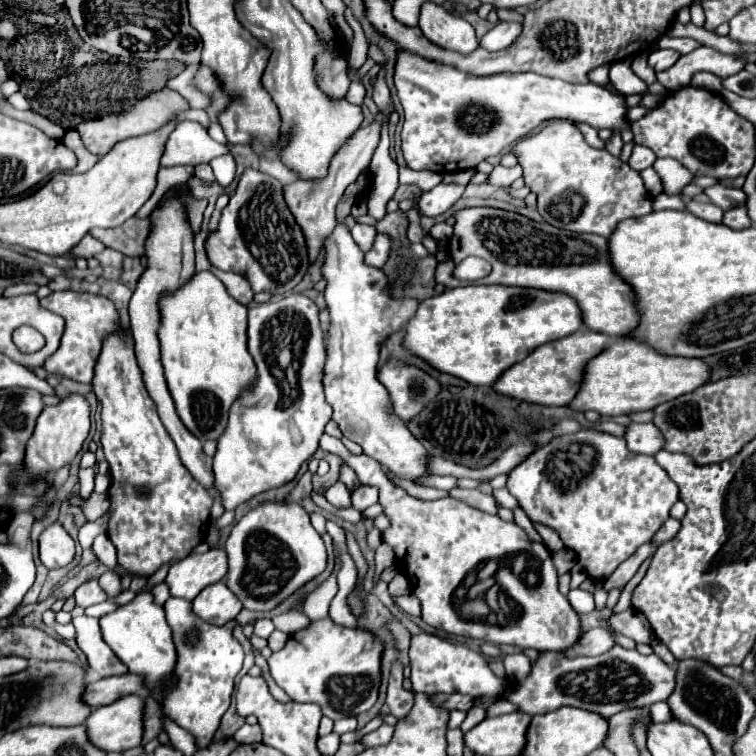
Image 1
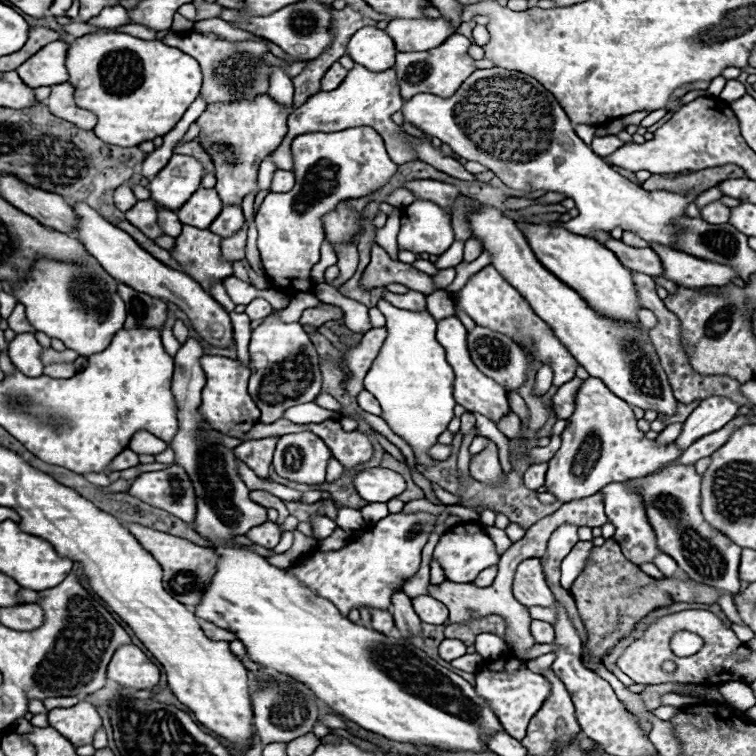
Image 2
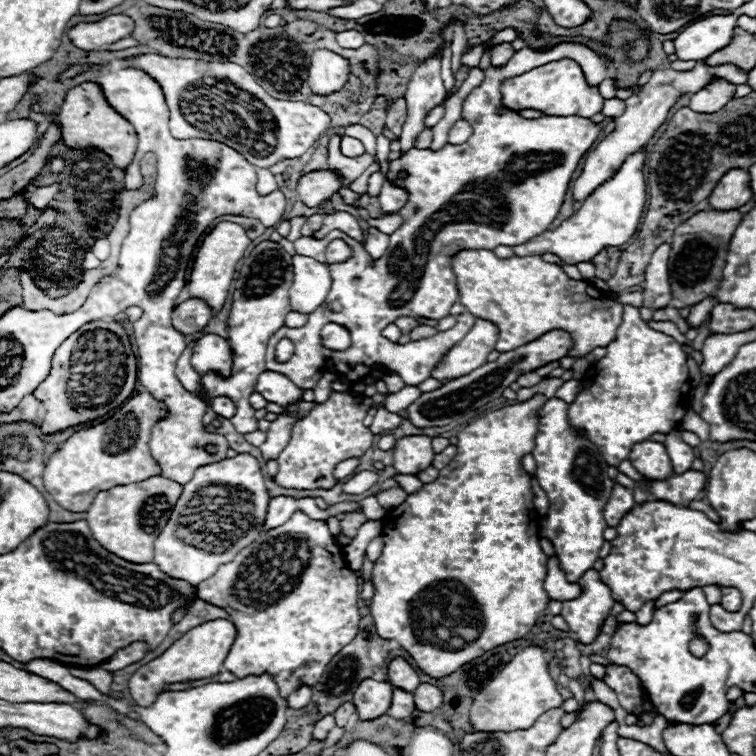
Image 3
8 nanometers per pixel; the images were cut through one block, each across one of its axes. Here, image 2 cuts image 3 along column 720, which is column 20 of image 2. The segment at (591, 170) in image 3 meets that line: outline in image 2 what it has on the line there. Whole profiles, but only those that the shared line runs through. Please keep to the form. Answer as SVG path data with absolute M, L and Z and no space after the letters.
M56 40L44 46L44 50L38 50L28 62L16 68L22 82L26 86L38 88L38 86L54 86L68 80L66 70L66 54L68 54L68 42Z

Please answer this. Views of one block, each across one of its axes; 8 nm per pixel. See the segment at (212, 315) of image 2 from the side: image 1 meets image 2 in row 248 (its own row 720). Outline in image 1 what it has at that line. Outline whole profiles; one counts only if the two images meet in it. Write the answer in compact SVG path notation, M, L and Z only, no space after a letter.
M124 696L118 702L96 708L88 720L88 738L104 752L124 752L142 744L144 698Z

